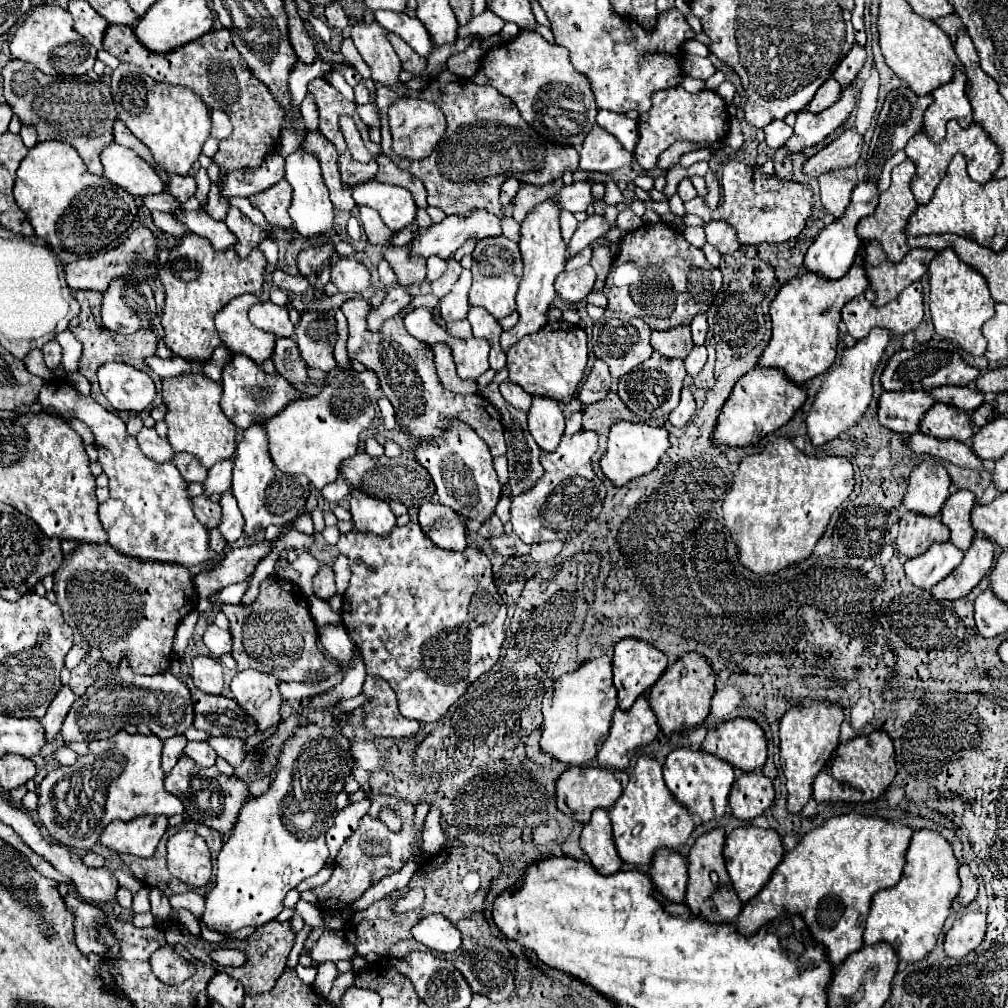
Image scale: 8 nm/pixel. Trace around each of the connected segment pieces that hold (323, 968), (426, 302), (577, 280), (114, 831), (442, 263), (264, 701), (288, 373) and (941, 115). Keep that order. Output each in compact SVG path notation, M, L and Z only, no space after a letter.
M322 962L318 964L318 976L316 976L316 982L314 982L314 992L318 992L320 996L328 996L336 976L338 976L338 968L334 962Z
M422 294L422 296L414 296L414 300L412 300L412 306L414 308L420 308L420 306L426 306L426 308L438 308L438 304L440 304L440 298L436 298L434 294Z
M582 266L578 272L562 272L556 278L556 292L570 304L578 304L586 300L586 296L594 290L596 274L590 266Z
M138 816L138 820L130 820L130 824L114 820L104 828L100 842L116 854L126 852L140 858L150 858L154 856L166 828L168 816Z
M430 256L426 262L428 262L428 270L426 270L426 280L428 282L438 280L446 272L446 260L442 260L438 256Z
M244 670L232 678L234 700L258 722L258 730L266 730L280 722L280 702L278 678L262 674L258 670Z
M278 338L276 340L272 362L276 366L276 372L292 384L308 380L308 376L306 376L308 366L300 356L300 350L298 350L298 344L294 338Z
M962 70L954 72L950 84L944 84L932 92L934 104L924 112L924 126L932 140L942 140L948 120L956 118L962 128L968 128L972 120L972 106L966 98L966 74Z

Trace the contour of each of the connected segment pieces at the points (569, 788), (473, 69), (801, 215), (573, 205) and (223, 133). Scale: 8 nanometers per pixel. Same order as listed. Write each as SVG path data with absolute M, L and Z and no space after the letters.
M572 766L570 770L566 770L560 776L556 788L558 788L558 808L582 824L586 824L590 820L592 810L596 810L596 808L608 810L622 794L622 786L612 770L590 768L590 766Z
M474 40L474 44L466 52L456 54L448 60L448 70L458 76L464 76L468 80L478 72L478 68L480 68L478 60L480 60L480 40Z
M726 162L722 168L722 202L716 210L704 206L702 198L694 198L684 204L688 214L700 216L704 222L724 220L738 230L738 238L742 244L782 244L790 238L796 238L806 220L812 216L812 188L806 184L798 184L794 180L782 180L776 174L762 174L756 166L748 166L744 162Z
M572 182L570 186L562 186L552 200L560 204L562 210L566 212L584 212L590 204L594 204L594 198L590 194L590 184L588 182Z
M212 110L212 136L218 140L228 138L232 132L232 124L226 112L222 110Z

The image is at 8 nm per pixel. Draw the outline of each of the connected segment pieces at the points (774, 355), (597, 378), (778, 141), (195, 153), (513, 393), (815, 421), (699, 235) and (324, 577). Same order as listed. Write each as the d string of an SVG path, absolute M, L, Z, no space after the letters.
M862 248L846 276L838 280L822 280L822 276L814 276L814 272L806 270L794 276L794 280L788 280L770 304L772 338L758 366L780 368L798 384L806 384L814 376L826 372L836 358L838 324L842 320L840 312L848 300L856 298L864 290L868 290L868 280L866 270L862 268Z
M596 360L588 378L582 382L578 398L582 404L594 404L598 400L602 400L608 392L610 392L610 372L606 368L606 362Z
M774 120L768 126L764 126L764 134L766 134L768 148L780 148L792 136L792 128L784 124L784 120Z
M120 64L112 74L112 96L118 108L118 118L150 148L154 160L168 174L188 174L202 152L202 144L210 136L208 108L198 94L190 88L154 82L132 64Z
M508 380L508 382L502 382L502 384L500 384L500 392L502 392L502 396L504 396L512 406L528 412L530 402L532 402L532 396L530 396L526 390L522 390L518 384L514 384L514 382L510 382L510 380Z
M874 328L864 340L856 342L852 348L846 348L840 358L840 364L832 372L828 372L816 396L816 404L806 416L808 436L814 446L820 446L840 436L842 432L850 430L864 416L872 400L872 376L880 364L880 358L884 356L888 342L890 342L890 332L886 332L884 328Z
M690 226L690 228L686 228L682 234L684 234L686 240L688 240L690 244L694 244L696 248L702 248L704 242L706 242L706 238L704 238L704 230L702 230L700 226L696 226L696 228Z
M322 566L318 574L314 576L314 594L322 600L330 600L336 596L336 586L334 586L334 572L330 566Z

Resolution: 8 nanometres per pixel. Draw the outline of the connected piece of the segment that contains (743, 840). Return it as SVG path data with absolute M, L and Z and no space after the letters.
M742 826L742 828L732 830L726 836L726 846L724 846L726 868L728 868L728 874L732 878L734 890L742 902L748 902L750 898L754 898L762 890L762 886L770 880L774 868L780 864L782 856L784 856L782 838L772 828L764 830L758 826Z

